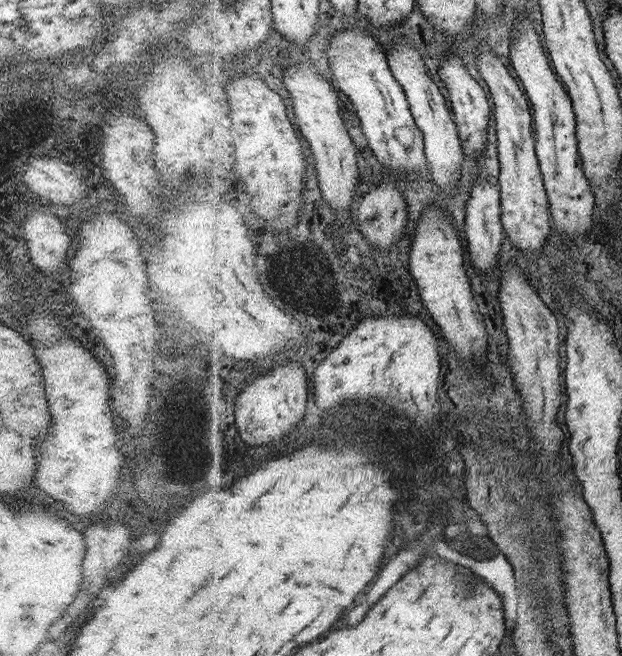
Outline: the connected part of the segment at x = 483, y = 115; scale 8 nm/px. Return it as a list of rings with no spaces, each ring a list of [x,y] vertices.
[[[457,51],[446,56],[446,60],[442,64],[442,78],[448,82],[448,88],[450,88],[450,94],[452,94],[450,104],[452,104],[452,111],[458,123],[459,139],[462,140],[462,146],[464,146],[464,157],[466,155],[470,158],[477,158],[486,146],[486,129],[488,128],[488,120],[490,120],[488,117],[490,116],[490,106],[488,105],[486,92],[468,73]]]

